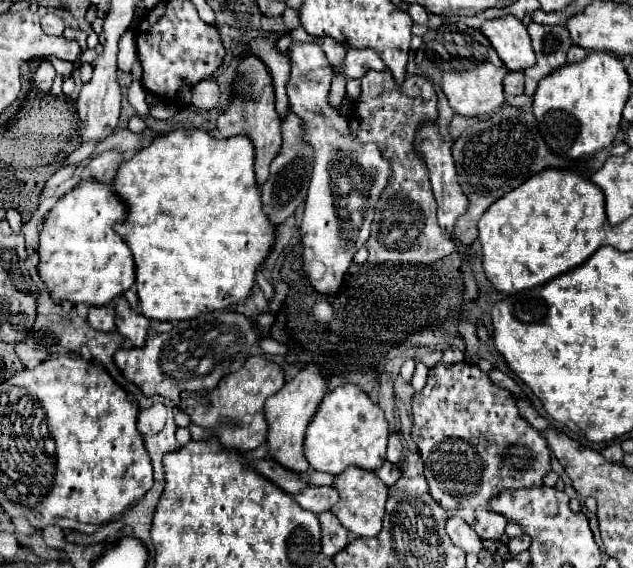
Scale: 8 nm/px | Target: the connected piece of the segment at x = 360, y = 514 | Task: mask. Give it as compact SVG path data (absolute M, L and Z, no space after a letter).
M349 467L341 475L335 477L335 489L341 495L341 501L331 509L337 519L355 535L359 537L377 537L381 531L383 515L385 515L385 503L389 497L389 487L369 469L357 469Z

